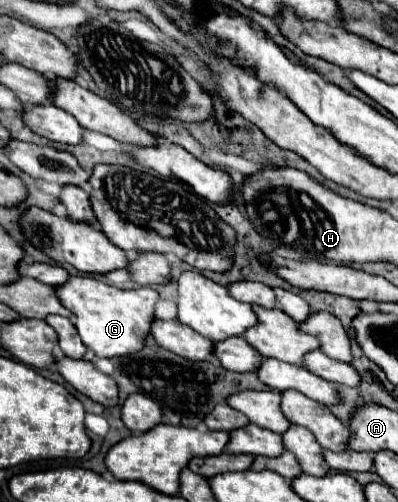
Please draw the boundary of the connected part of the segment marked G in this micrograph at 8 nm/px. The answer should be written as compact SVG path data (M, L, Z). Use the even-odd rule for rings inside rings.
M71 277L63 287L57 287L57 295L59 301L75 313L75 327L81 341L97 357L111 359L135 355L145 347L145 339L151 333L151 323L155 321L155 303L159 301L157 291L151 287L123 291L93 277Z

